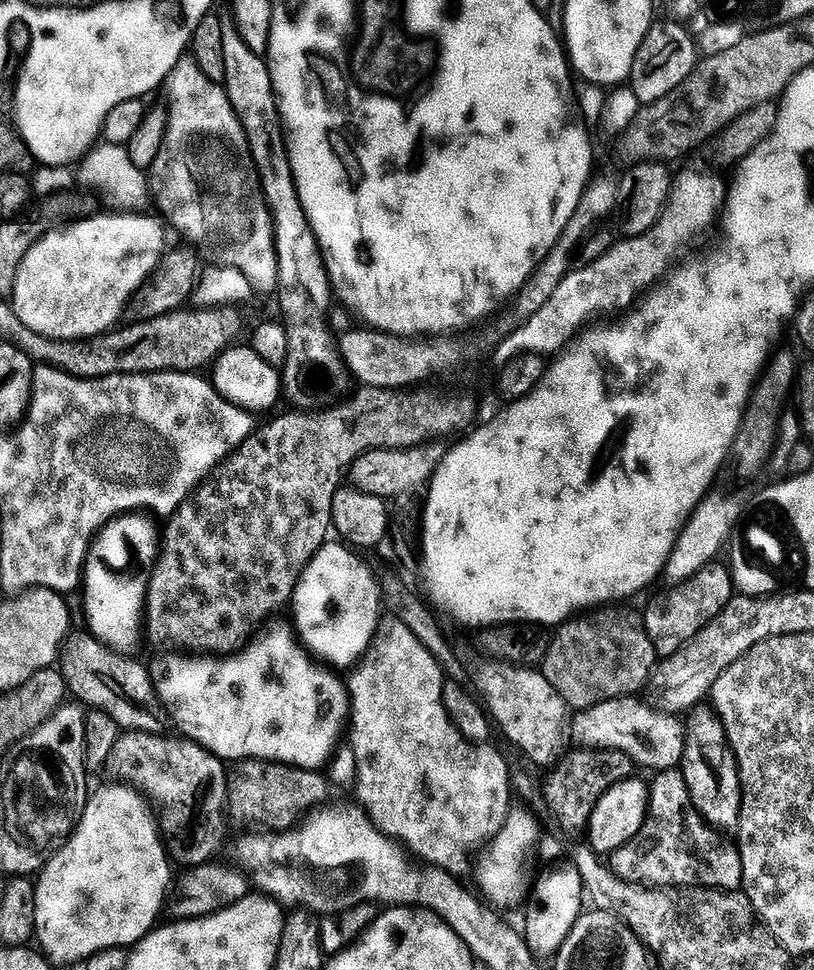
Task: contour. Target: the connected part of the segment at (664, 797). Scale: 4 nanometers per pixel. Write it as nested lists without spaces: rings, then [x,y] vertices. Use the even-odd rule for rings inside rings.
[[[666,768],[655,773],[656,776],[653,780],[650,780],[650,791],[648,793],[648,816],[644,820],[642,830],[638,830],[638,834],[629,844],[622,845],[616,852],[611,853],[610,867],[628,884],[637,884],[638,878],[644,874],[642,868],[648,866],[648,864],[668,864],[668,870],[670,874],[666,878],[660,878],[660,880],[666,880],[666,882],[674,882],[674,888],[710,888],[713,890],[719,890],[721,892],[735,892],[744,883],[744,875],[742,874],[742,858],[740,857],[739,847],[735,843],[732,844],[728,840],[723,840],[721,833],[716,828],[711,826],[704,820],[704,817],[700,815],[700,812],[696,808],[692,801],[690,790],[687,789],[686,778],[683,776],[680,768]]]

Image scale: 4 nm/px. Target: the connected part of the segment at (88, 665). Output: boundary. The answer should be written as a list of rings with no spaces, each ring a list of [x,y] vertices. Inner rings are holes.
[[[69,633],[61,645],[58,656],[58,670],[63,674],[69,693],[83,705],[91,709],[101,710],[114,719],[119,729],[129,732],[149,732],[157,734],[161,731],[157,718],[143,705],[135,704],[126,697],[120,684],[130,672],[140,674],[141,661],[113,652],[108,646],[102,644],[93,635]],[[120,670],[120,674],[116,674]],[[122,678],[122,680],[116,680]]]

